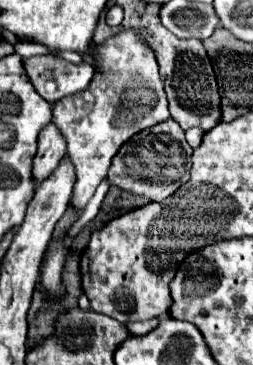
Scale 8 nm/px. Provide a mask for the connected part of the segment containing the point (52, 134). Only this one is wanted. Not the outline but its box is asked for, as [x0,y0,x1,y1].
[33,122,67,182]

